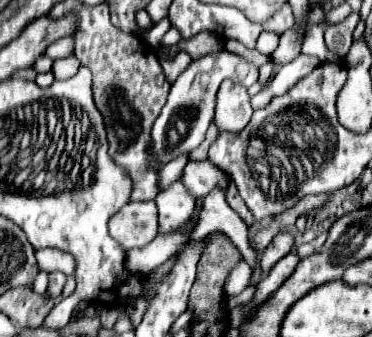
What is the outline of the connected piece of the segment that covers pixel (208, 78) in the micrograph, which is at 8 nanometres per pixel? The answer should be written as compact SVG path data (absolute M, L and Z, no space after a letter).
M219 51L215 55L205 55L195 59L179 77L177 81L171 85L167 103L161 111L161 115L157 117L155 125L153 125L153 153L155 159L159 161L159 165L165 165L169 161L173 161L175 157L179 157L181 153L189 153L195 147L201 145L201 141L205 139L207 127L213 121L215 115L215 95L219 91L219 85L225 79L233 79L243 83L247 79L247 75L253 71L255 65L251 65L249 61L245 61L239 55L233 55L229 51Z

